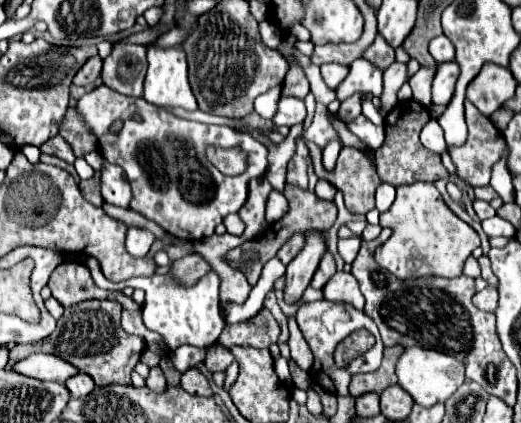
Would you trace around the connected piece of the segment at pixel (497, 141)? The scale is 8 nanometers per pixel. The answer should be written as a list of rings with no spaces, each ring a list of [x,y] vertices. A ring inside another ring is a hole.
[[[466,102],[466,124],[468,124],[468,140],[460,148],[450,148],[450,156],[458,168],[458,176],[470,184],[486,186],[490,182],[492,164],[502,156],[504,138],[500,130],[490,122],[490,118],[482,116],[478,108]]]

